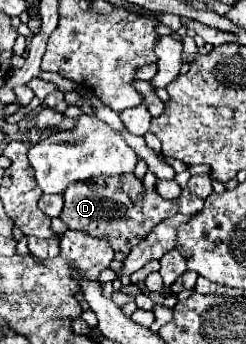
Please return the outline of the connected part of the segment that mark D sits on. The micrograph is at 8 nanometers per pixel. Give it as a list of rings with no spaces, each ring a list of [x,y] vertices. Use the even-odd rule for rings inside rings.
[[[100,175],[100,179],[86,179],[84,183],[74,183],[64,191],[64,209],[60,213],[60,219],[70,229],[86,231],[98,239],[108,239],[114,251],[130,251],[130,247],[138,245],[144,235],[148,235],[160,221],[176,213],[192,215],[200,211],[210,193],[210,175],[190,177],[178,201],[166,201],[154,189],[144,189],[142,181],[134,175]]]

